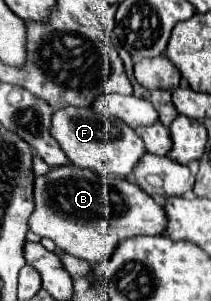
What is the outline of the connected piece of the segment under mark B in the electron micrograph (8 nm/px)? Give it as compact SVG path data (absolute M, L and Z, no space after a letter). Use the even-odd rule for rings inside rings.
M68 164L66 168L52 168L46 176L36 176L34 182L34 216L30 216L28 228L38 234L50 238L62 252L82 258L90 262L92 266L102 264L112 258L114 250L122 244L122 240L148 234L148 236L160 236L168 228L168 218L164 212L164 206L158 204L152 196L142 192L136 182L122 180L122 178L104 178L94 176L94 172L86 172L84 168L74 168L74 164Z

